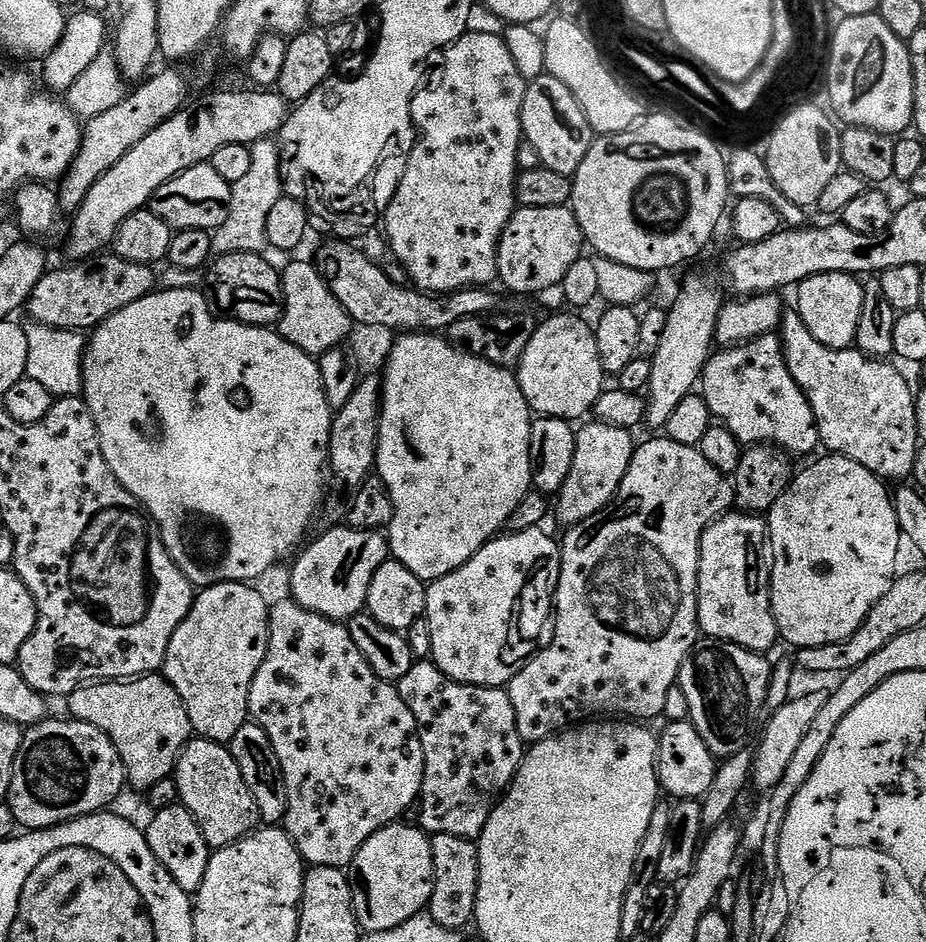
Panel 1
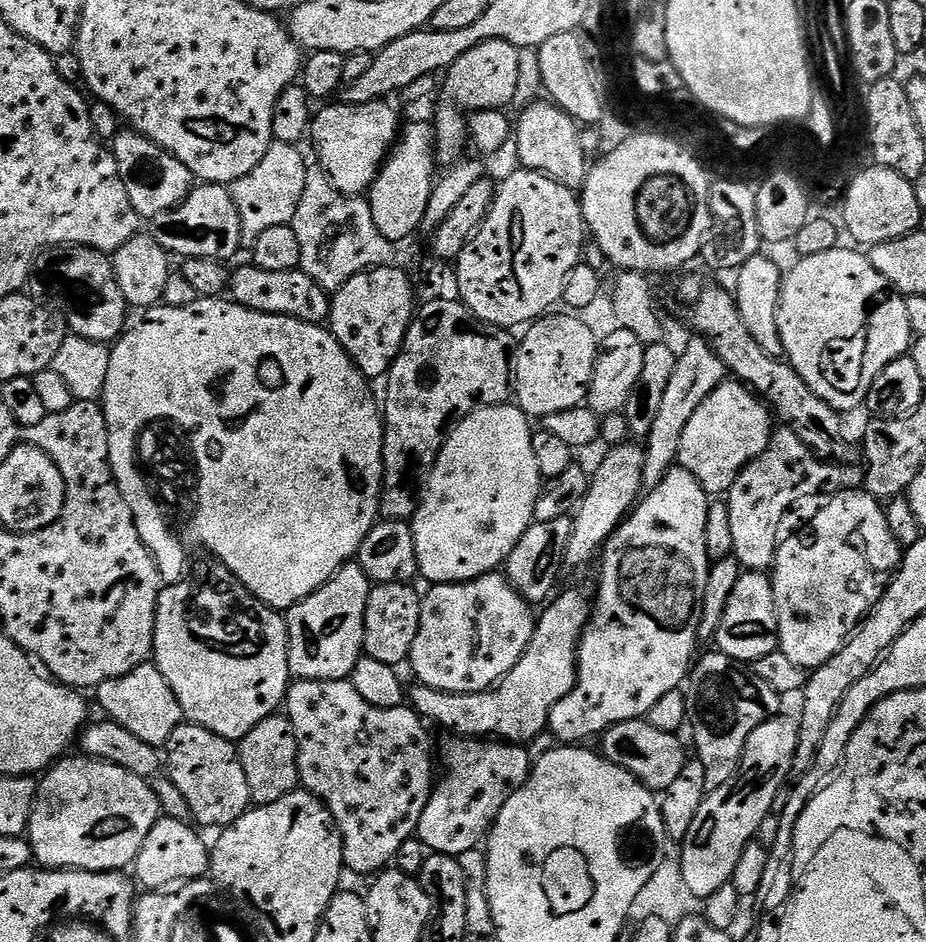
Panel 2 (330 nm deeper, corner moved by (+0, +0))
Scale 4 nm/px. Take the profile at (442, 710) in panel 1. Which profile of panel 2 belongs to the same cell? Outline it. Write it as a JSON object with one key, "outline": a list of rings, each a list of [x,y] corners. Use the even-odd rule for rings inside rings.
{"outline":[[[453,735],[452,740],[448,740],[444,744],[444,749],[439,749],[438,756],[444,759],[444,777],[437,779],[435,781],[432,796],[428,799],[428,805],[426,810],[422,814],[420,819],[420,825],[416,828],[416,836],[418,840],[428,847],[427,851],[432,854],[439,854],[441,856],[455,856],[458,857],[465,854],[471,848],[479,849],[481,847],[482,841],[487,837],[488,833],[492,831],[492,823],[498,818],[498,814],[502,810],[502,806],[506,801],[512,797],[513,792],[517,788],[521,788],[526,781],[528,781],[528,773],[530,771],[530,756],[528,760],[527,747],[521,746],[519,744],[513,744],[511,742],[501,742],[495,738],[465,738],[463,736]]]}

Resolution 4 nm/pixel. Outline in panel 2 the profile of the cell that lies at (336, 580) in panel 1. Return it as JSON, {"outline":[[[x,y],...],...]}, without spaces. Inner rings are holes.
{"outline":[[[349,562],[314,594],[287,609],[288,670],[296,680],[347,680],[364,650],[364,619],[366,602],[372,593],[373,583],[360,568],[359,563]]]}

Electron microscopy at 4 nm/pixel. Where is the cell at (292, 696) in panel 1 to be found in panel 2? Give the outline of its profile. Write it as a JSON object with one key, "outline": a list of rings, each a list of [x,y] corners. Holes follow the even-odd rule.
{"outline":[[[351,679],[347,680],[296,680],[289,683],[288,695],[285,696],[283,707],[290,723],[294,726],[294,734],[298,742],[298,774],[303,791],[311,792],[319,798],[330,810],[330,814],[336,819],[336,825],[340,827],[342,834],[342,846],[344,847],[344,866],[350,873],[357,872],[360,876],[371,877],[381,870],[387,869],[388,864],[400,852],[400,847],[416,836],[416,828],[420,825],[422,814],[428,805],[428,799],[432,796],[434,787],[434,775],[432,776],[432,756],[434,760],[434,748],[432,752],[432,740],[428,737],[425,721],[410,706],[399,708],[379,708],[370,706],[358,690],[354,690]]]}

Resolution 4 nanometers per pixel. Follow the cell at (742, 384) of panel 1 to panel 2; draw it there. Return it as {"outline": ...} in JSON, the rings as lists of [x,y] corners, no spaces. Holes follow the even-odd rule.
{"outline":[[[784,426],[773,431],[768,448],[738,473],[732,488],[726,494],[733,539],[731,555],[735,556],[741,569],[753,572],[771,569],[772,562],[776,559],[772,535],[775,534],[780,519],[807,496],[816,496],[819,492],[835,494],[841,491],[846,481],[839,471],[843,472],[835,463],[825,462],[815,456],[791,428]]]}

